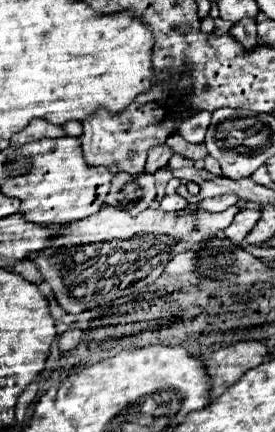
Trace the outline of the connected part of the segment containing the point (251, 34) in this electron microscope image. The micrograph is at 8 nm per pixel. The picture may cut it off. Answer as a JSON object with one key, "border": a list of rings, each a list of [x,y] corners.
{"border":[[[241,20],[237,24],[233,24],[231,32],[229,32],[233,38],[237,38],[241,42],[243,48],[251,50],[253,46],[257,46],[257,22],[255,20]]]}

